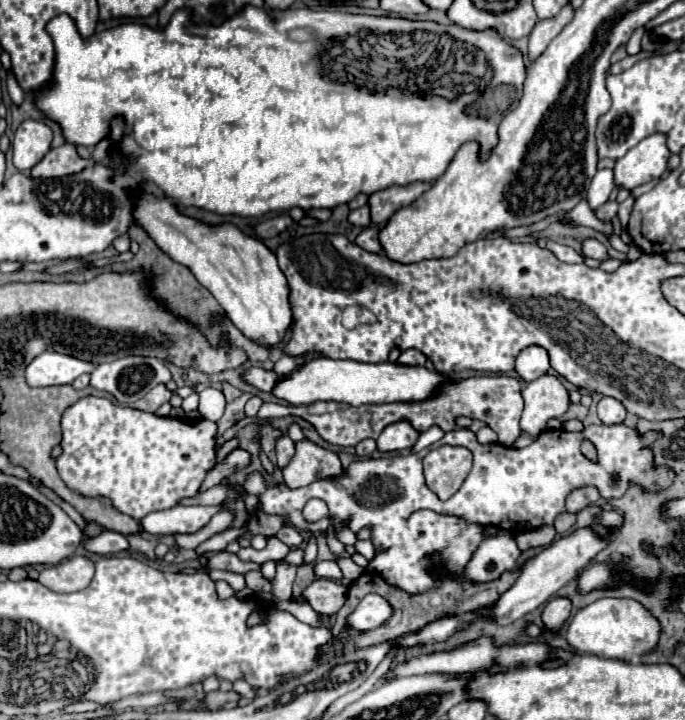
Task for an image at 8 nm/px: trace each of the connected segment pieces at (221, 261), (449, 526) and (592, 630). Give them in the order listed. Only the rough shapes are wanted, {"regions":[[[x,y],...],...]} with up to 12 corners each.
{"regions":[[[137,189],[135,225],[259,347],[291,323],[277,255]],[[421,509],[367,571],[407,593],[459,579],[485,525]],[[633,599],[577,611],[565,637],[581,653],[631,661],[659,621]]]}

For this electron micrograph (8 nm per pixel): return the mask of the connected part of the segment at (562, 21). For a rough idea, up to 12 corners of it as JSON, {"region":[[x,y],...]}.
{"region":[[569,3],[555,17],[539,21],[529,35],[529,59],[537,59],[551,39],[573,21]]}

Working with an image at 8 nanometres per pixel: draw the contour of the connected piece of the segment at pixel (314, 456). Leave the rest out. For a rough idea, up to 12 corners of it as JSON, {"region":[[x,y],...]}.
{"region":[[305,439],[283,469],[289,489],[339,477],[333,451]]}

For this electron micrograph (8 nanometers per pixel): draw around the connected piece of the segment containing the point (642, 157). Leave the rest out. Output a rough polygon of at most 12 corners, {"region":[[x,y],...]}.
{"region":[[663,133],[637,143],[613,167],[619,189],[659,179],[669,149]]}

